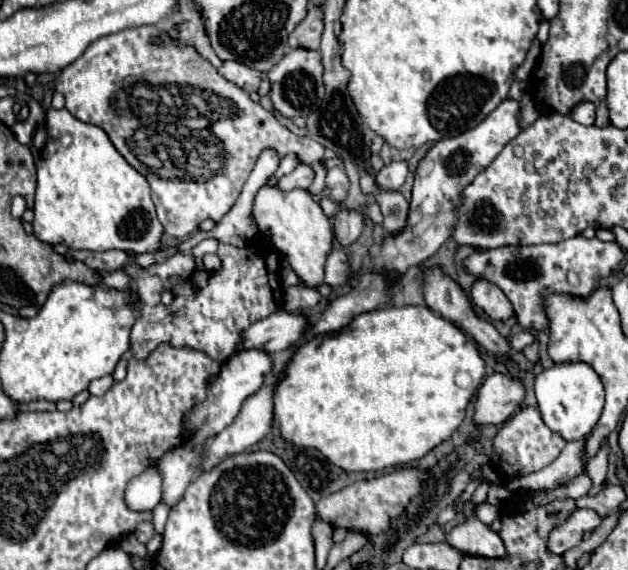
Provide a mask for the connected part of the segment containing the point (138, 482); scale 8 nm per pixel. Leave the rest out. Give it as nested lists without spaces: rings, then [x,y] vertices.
[[[148,467],[140,477],[134,477],[126,489],[130,509],[154,509],[162,499],[162,473],[158,467]]]

